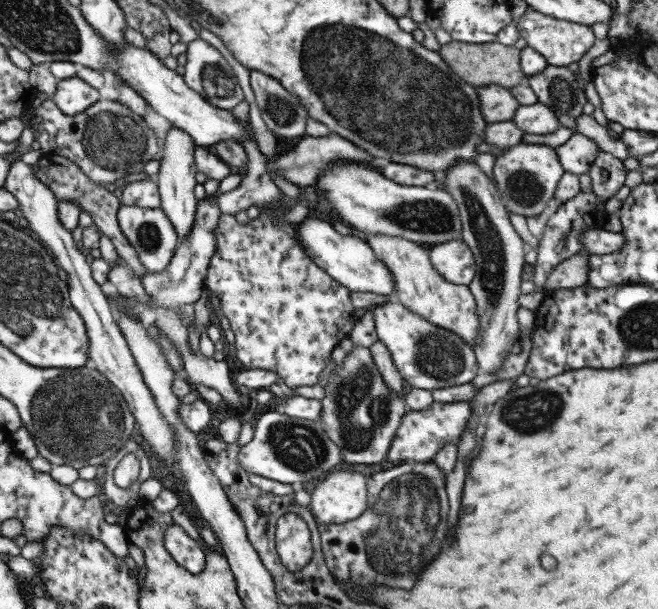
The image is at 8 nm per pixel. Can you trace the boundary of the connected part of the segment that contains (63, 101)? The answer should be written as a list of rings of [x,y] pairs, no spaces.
[[[79,77],[59,79],[52,99],[59,110],[67,116],[76,116],[101,98],[100,90],[90,86]]]

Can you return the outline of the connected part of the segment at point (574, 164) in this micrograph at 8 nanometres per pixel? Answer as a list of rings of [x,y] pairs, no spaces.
[[[574,133],[567,142],[556,148],[565,172],[577,175],[588,173],[601,148],[591,138]]]

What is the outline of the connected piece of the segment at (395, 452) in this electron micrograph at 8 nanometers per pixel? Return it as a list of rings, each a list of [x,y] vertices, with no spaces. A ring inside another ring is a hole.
[[[434,401],[426,410],[407,411],[402,416],[398,430],[393,436],[392,444],[387,452],[387,460],[390,462],[412,461],[414,463],[434,460],[434,456],[442,448],[442,445],[454,443],[457,446],[470,415],[469,401],[454,401],[453,403]]]

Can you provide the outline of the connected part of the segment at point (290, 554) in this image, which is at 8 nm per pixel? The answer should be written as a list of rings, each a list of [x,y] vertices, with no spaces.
[[[284,514],[276,522],[276,547],[282,564],[292,572],[308,566],[314,553],[311,531],[296,514]]]

